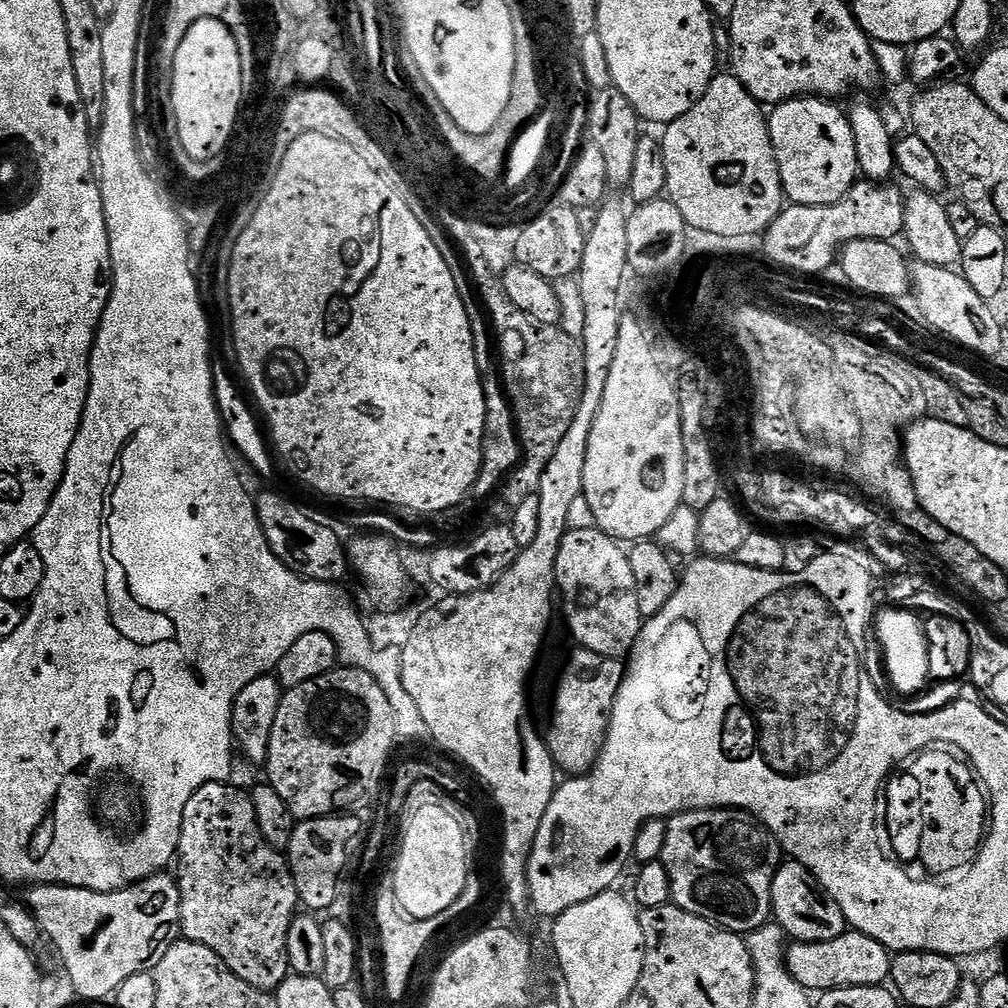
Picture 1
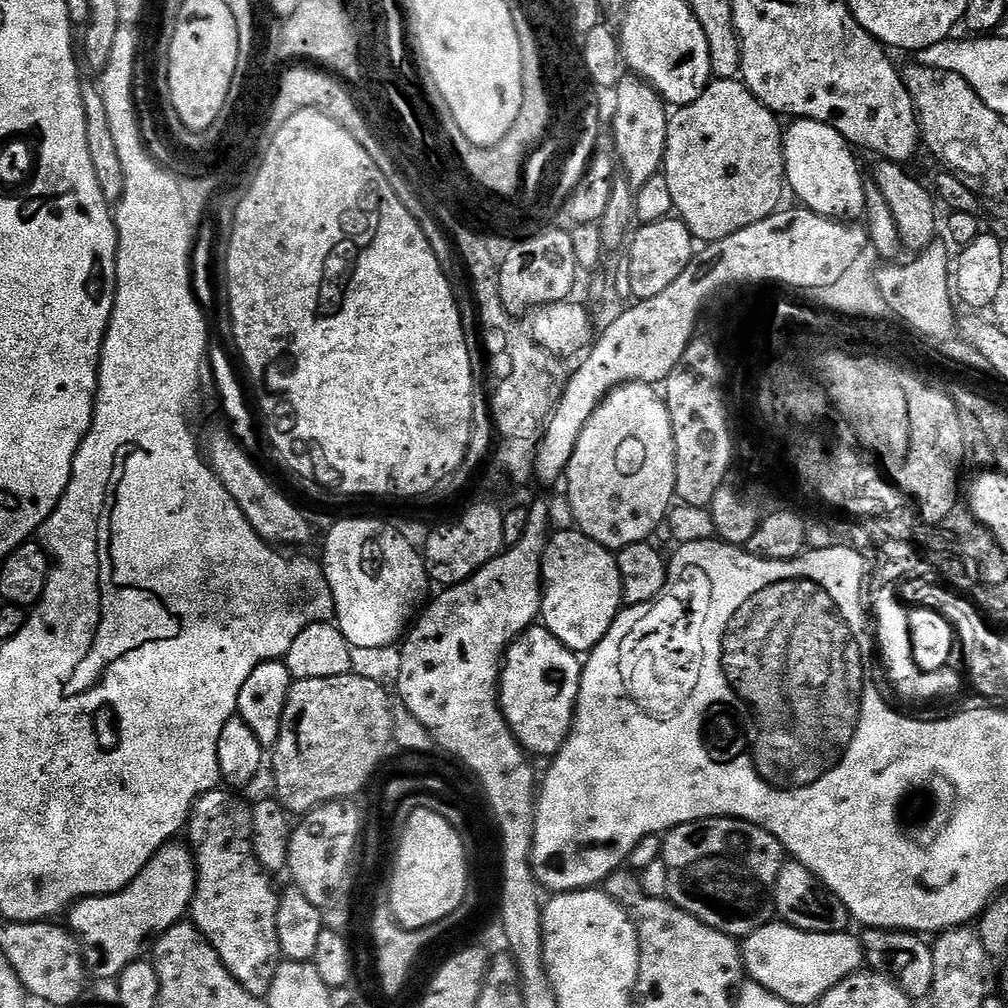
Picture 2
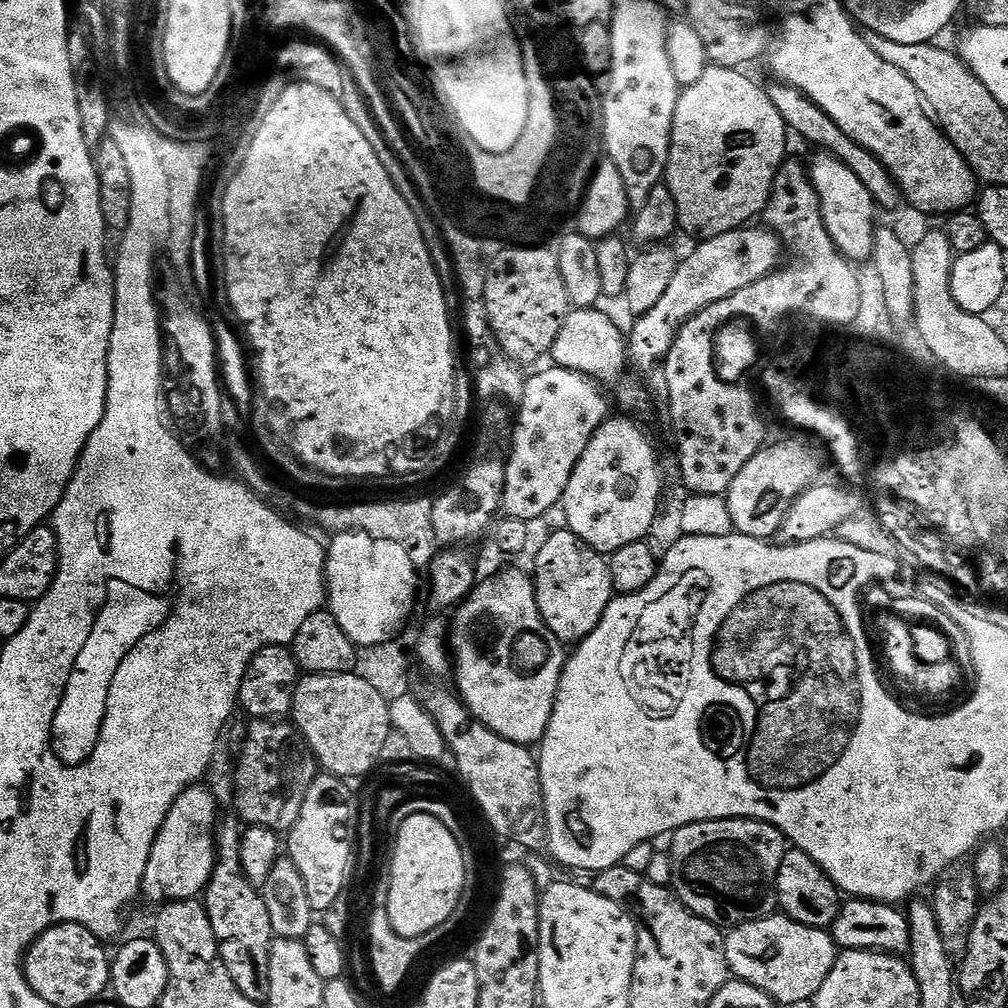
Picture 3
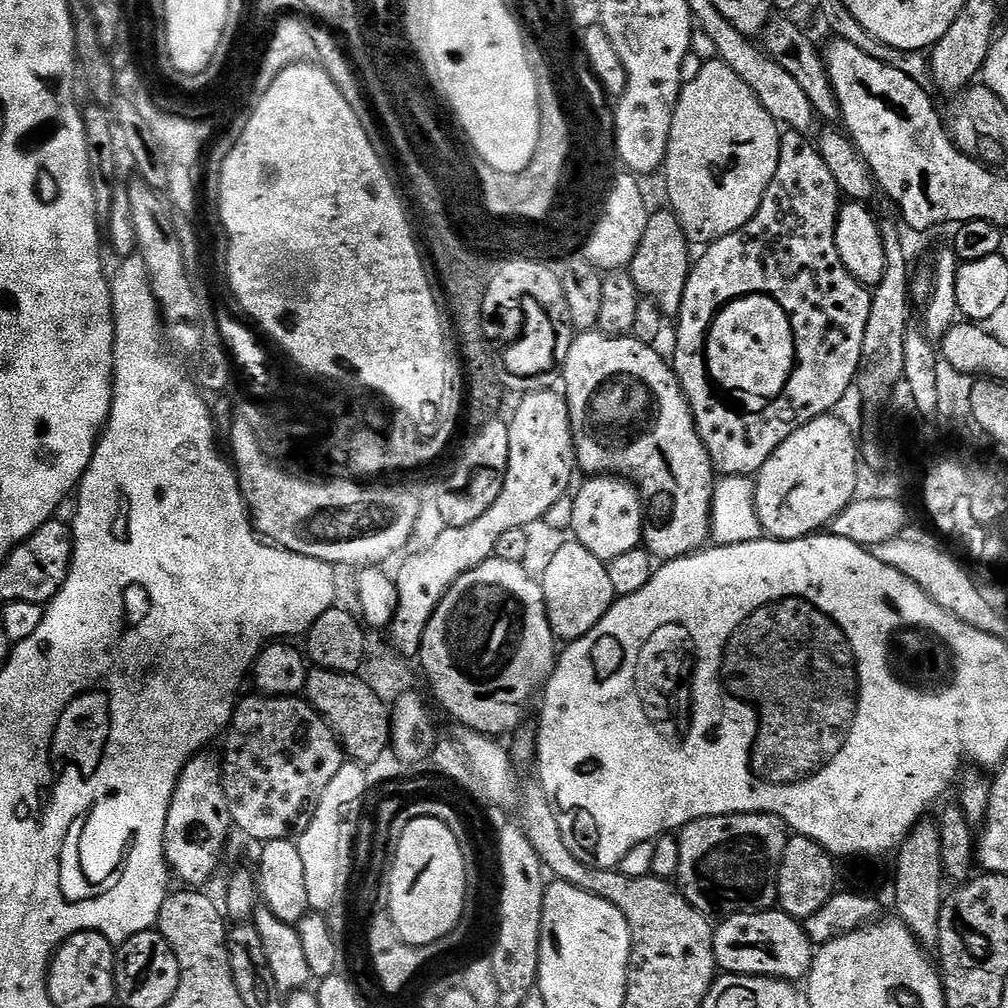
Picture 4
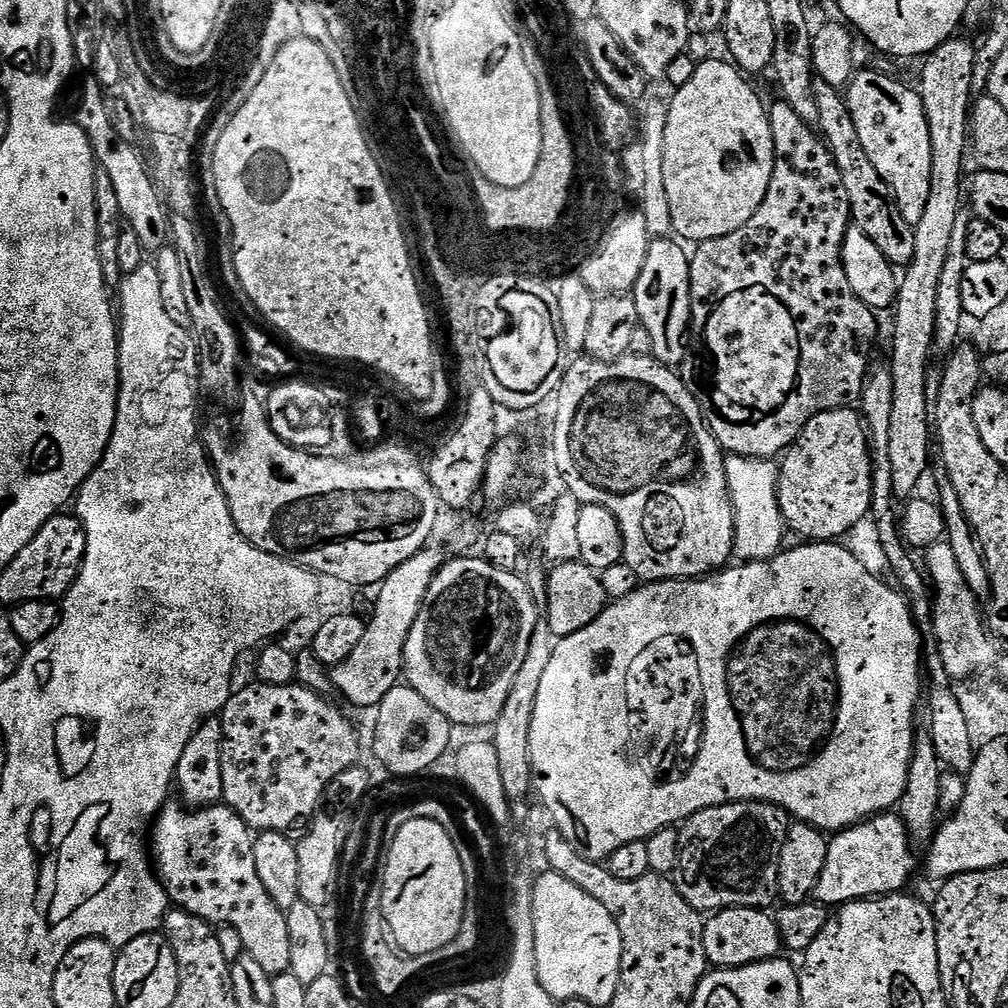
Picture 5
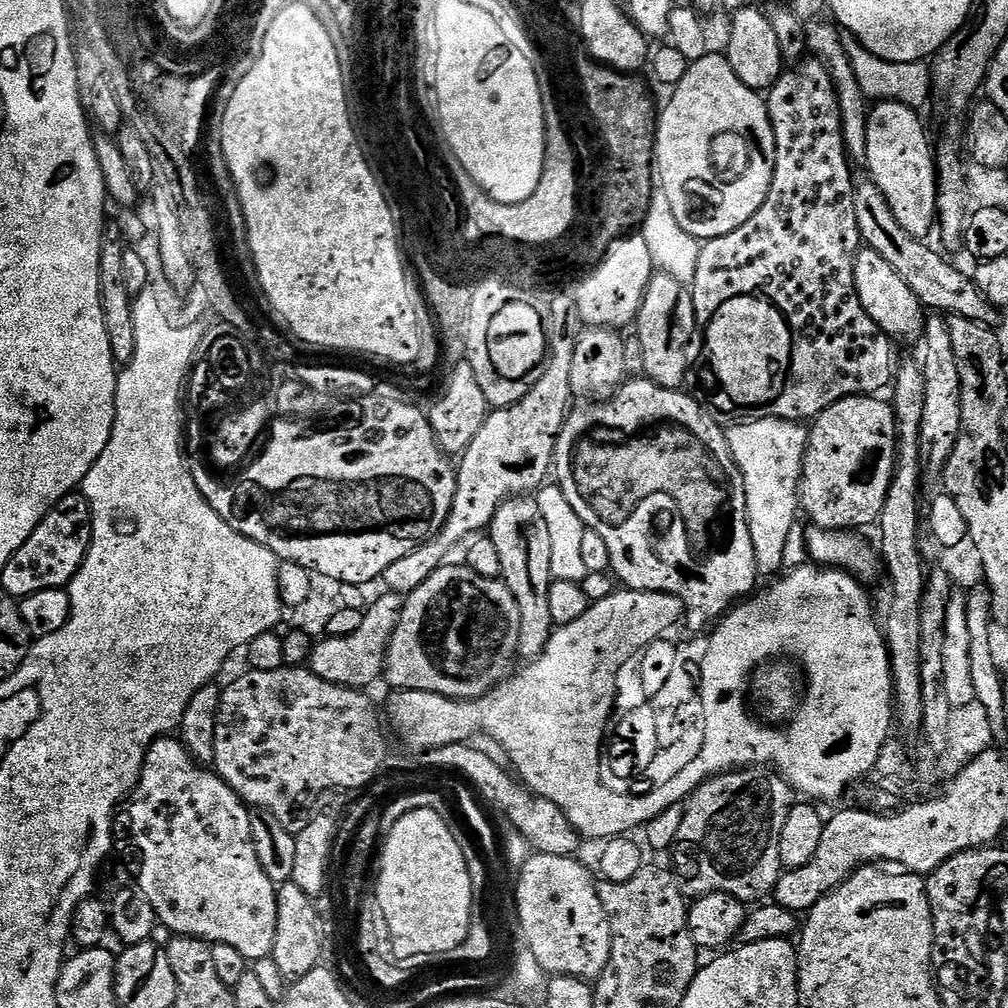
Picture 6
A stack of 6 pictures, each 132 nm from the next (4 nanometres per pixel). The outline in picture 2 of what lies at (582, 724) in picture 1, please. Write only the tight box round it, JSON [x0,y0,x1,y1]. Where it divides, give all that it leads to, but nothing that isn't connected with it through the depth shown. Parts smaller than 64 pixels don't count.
[500,626,584,758]

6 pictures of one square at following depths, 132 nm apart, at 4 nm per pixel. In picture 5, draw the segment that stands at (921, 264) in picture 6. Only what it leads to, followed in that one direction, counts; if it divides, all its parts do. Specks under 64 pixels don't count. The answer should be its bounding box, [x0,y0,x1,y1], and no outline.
[812,78,914,266]

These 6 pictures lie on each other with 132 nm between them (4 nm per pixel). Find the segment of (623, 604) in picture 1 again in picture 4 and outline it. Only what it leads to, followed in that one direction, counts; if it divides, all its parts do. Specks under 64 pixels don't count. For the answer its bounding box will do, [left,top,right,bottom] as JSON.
[540,540,618,644]

